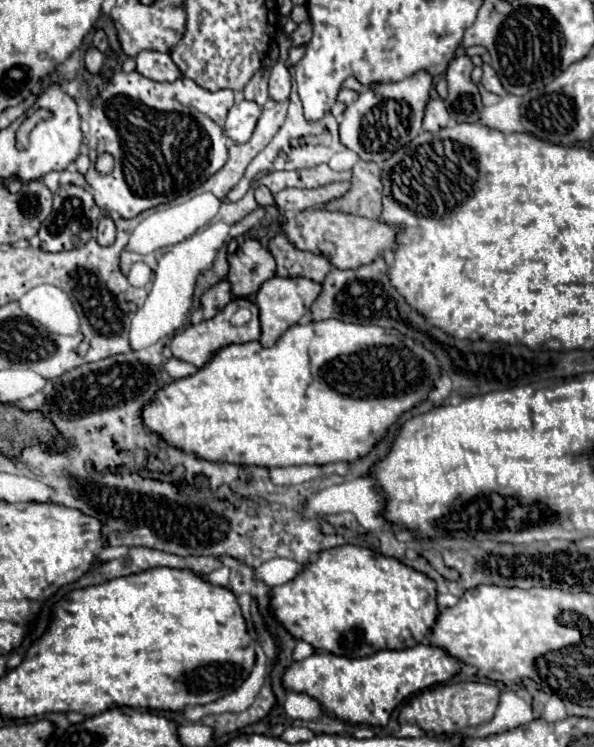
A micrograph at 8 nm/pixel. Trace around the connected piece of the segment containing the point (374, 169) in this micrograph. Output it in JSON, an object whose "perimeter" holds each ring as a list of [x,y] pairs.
{"perimeter":[[[358,161],[352,171],[352,187],[336,199],[320,205],[326,211],[344,211],[350,215],[362,215],[368,219],[380,219],[382,215],[382,169],[376,163]]]}

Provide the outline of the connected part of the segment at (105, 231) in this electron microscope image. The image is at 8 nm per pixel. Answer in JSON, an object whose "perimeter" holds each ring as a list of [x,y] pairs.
{"perimeter":[[[102,217],[100,219],[100,225],[98,225],[98,235],[96,235],[96,241],[106,247],[106,245],[112,245],[116,239],[116,225],[110,217]]]}

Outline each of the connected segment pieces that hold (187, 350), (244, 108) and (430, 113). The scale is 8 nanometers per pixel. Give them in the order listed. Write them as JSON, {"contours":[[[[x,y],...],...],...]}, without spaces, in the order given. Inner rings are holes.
{"contours":[[[[236,297],[236,299],[232,299],[232,303],[228,303],[228,307],[224,307],[224,311],[220,311],[220,315],[216,315],[214,319],[206,319],[206,321],[202,321],[200,325],[190,325],[190,327],[186,327],[184,331],[180,331],[180,333],[172,339],[170,349],[172,349],[174,357],[178,357],[178,359],[182,359],[182,361],[188,361],[188,363],[194,363],[196,367],[204,367],[204,365],[212,359],[212,355],[214,355],[216,351],[220,351],[220,349],[224,349],[224,347],[228,347],[228,345],[232,345],[232,343],[258,341],[260,335],[262,335],[262,329],[260,329],[258,305],[256,305],[254,301]],[[238,307],[246,307],[246,309],[252,311],[252,319],[250,319],[250,323],[244,325],[244,327],[234,327],[234,325],[230,323],[230,319],[232,319],[232,315],[236,313]]],[[[240,99],[232,105],[232,109],[228,111],[228,119],[224,125],[226,135],[234,141],[234,143],[246,143],[256,127],[256,121],[260,117],[262,109],[246,99]]],[[[432,97],[426,105],[426,113],[424,113],[424,121],[422,121],[422,131],[440,131],[450,123],[448,119],[448,111],[446,105],[440,97]]]]}

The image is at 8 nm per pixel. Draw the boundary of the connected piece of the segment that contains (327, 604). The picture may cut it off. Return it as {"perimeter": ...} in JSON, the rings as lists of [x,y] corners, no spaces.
{"perimeter":[[[342,545],[342,547],[334,547],[334,549],[328,549],[328,551],[322,551],[316,559],[312,559],[308,563],[308,567],[296,579],[292,579],[286,585],[278,585],[278,587],[272,589],[272,607],[274,607],[276,617],[284,623],[284,627],[294,637],[298,637],[302,641],[308,641],[310,645],[314,645],[320,651],[330,651],[334,655],[344,655],[344,657],[368,657],[368,655],[374,655],[376,651],[382,651],[382,649],[410,649],[410,647],[416,647],[432,631],[432,627],[436,623],[436,617],[440,613],[438,603],[436,603],[436,583],[434,583],[432,577],[428,577],[426,573],[404,565],[402,561],[398,561],[394,557],[384,557],[380,553],[374,553],[368,547],[356,547],[356,545]]]}

